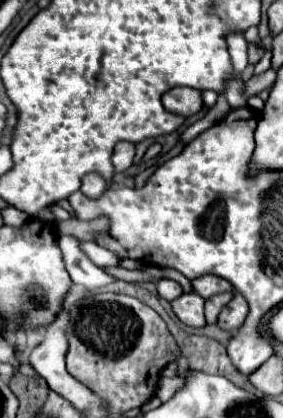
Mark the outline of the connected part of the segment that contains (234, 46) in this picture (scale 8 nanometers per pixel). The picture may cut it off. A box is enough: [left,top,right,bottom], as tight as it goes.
[228,33,248,73]

